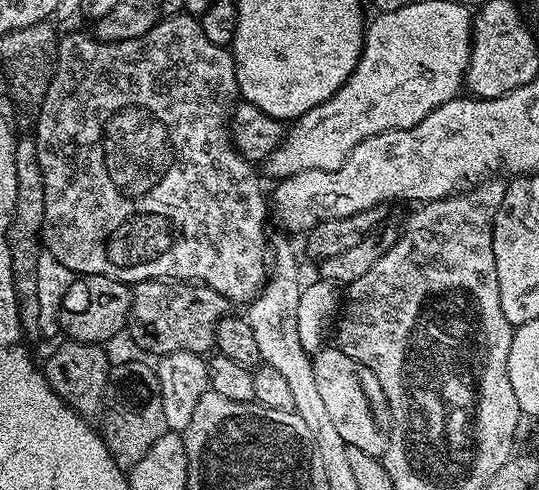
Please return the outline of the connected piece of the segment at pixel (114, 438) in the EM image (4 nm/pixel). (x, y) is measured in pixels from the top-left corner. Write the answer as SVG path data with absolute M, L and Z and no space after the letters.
M120 363L108 372L108 384L104 390L102 434L119 467L130 469L146 457L150 445L158 441L168 430L166 413L162 413L162 389L155 366L144 363Z

